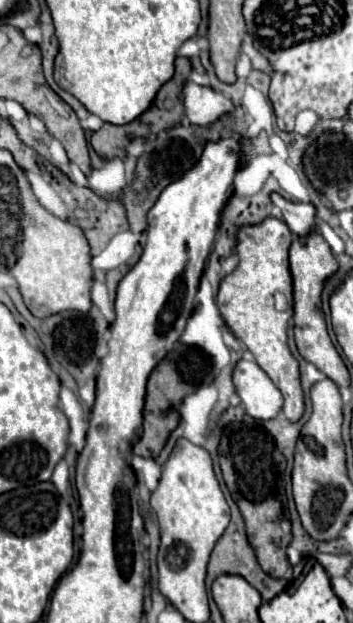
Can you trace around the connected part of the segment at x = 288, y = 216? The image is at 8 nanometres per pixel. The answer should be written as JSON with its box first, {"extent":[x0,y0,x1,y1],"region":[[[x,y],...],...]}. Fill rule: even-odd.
{"extent":[273,195,317,235],"region":[[[273,195],[273,203],[277,207],[281,207],[281,211],[285,215],[285,223],[289,225],[289,229],[295,235],[311,235],[311,231],[317,231],[315,205],[311,205],[311,203],[293,203],[293,201],[287,201],[279,195]]]}

